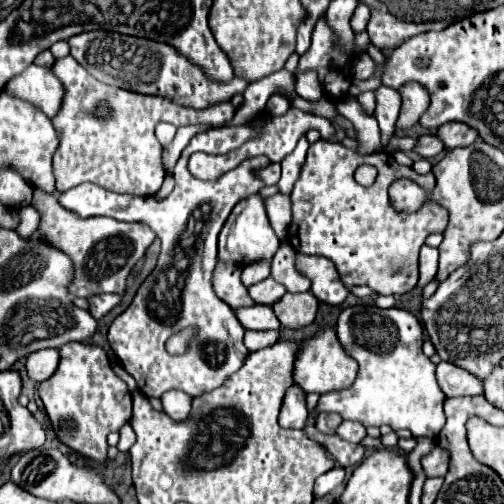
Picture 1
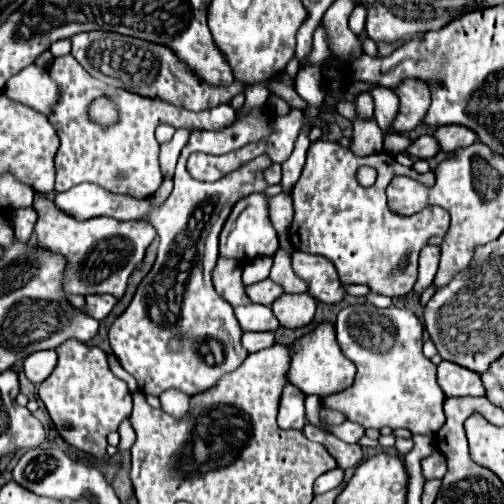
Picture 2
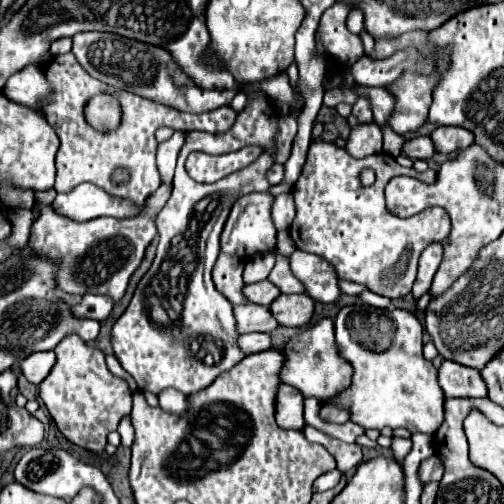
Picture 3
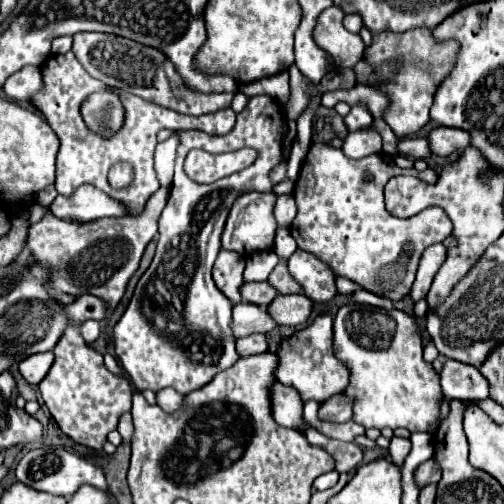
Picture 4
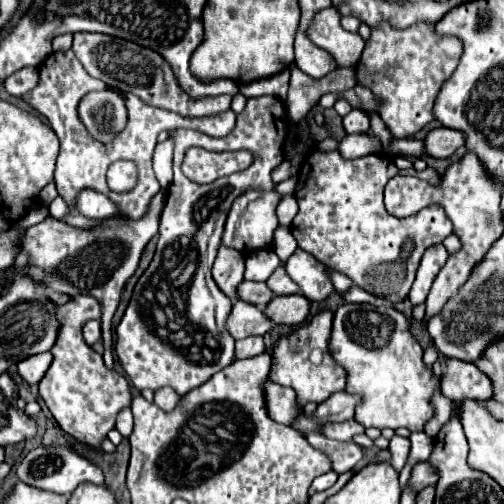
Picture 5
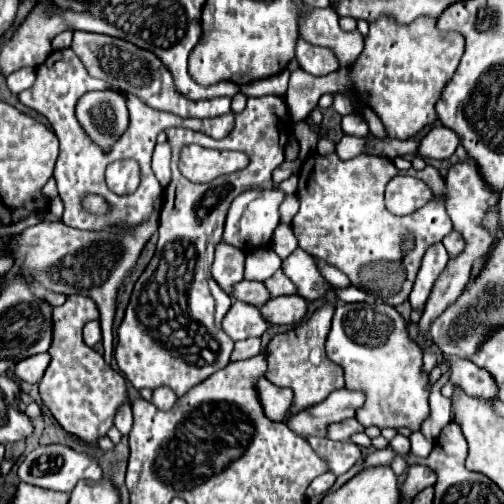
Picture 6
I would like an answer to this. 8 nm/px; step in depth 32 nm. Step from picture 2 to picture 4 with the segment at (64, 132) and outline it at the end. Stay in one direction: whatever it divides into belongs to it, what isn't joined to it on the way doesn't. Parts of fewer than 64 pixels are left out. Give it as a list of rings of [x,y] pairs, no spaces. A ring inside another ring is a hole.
[[[72,52],[52,54],[42,66],[42,78],[44,78],[44,86],[40,92],[36,92],[32,96],[32,104],[46,116],[48,124],[60,138],[60,152],[56,158],[56,190],[58,190],[58,194],[72,196],[78,186],[92,184],[98,190],[106,192],[110,198],[120,200],[120,204],[128,210],[130,216],[142,214],[148,198],[160,188],[160,182],[156,180],[156,172],[154,172],[156,134],[160,130],[164,130],[164,128],[168,128],[168,130],[202,130],[212,136],[224,136],[234,128],[234,122],[236,122],[236,114],[232,108],[226,108],[226,110],[220,110],[214,114],[204,114],[204,116],[184,116],[174,110],[150,104],[134,94],[122,92],[120,98],[126,108],[124,128],[120,132],[116,132],[116,136],[112,136],[108,140],[100,140],[100,136],[92,134],[86,128],[86,124],[80,116],[80,104],[84,102],[84,98],[88,94],[104,90],[106,86],[100,80],[92,78],[82,68],[82,64],[76,60],[76,56]],[[116,162],[130,162],[134,166],[134,174],[136,174],[134,182],[132,182],[132,186],[128,186],[124,190],[110,188],[108,178],[106,178],[108,170]]]

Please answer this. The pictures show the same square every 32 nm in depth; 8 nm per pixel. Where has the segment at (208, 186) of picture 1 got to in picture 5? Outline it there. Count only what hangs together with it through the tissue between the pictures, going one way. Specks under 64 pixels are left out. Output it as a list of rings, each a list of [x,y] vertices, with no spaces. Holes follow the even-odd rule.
[[[260,96],[260,98],[248,98],[246,108],[236,116],[234,130],[224,138],[212,138],[212,136],[206,136],[204,132],[184,130],[184,128],[170,130],[170,138],[174,140],[174,164],[172,164],[174,180],[168,186],[166,204],[160,216],[160,238],[158,238],[156,254],[150,266],[146,268],[146,272],[138,278],[130,304],[124,312],[124,318],[116,326],[116,348],[114,348],[116,362],[120,364],[128,380],[138,390],[144,390],[144,388],[158,390],[162,386],[170,386],[176,390],[176,394],[184,396],[186,392],[204,384],[216,372],[220,372],[222,368],[234,362],[234,340],[232,336],[228,336],[224,328],[232,302],[212,280],[210,268],[214,264],[216,248],[220,246],[220,238],[222,238],[222,230],[226,222],[226,214],[234,198],[244,194],[246,190],[272,190],[274,188],[270,172],[284,160],[284,142],[288,138],[288,128],[290,128],[290,120],[286,114],[286,104],[276,96]],[[193,146],[214,152],[248,150],[252,152],[254,160],[248,166],[248,170],[224,176],[220,180],[214,180],[212,184],[194,184],[180,170],[186,148]],[[84,190],[78,196],[76,208],[80,210],[80,214],[88,218],[108,218],[116,214],[116,204],[110,204],[110,200],[104,194],[92,192],[92,190]],[[58,196],[58,198],[54,198],[54,200],[50,202],[48,210],[50,210],[50,214],[52,214],[52,216],[56,216],[56,218],[64,218],[64,216],[66,216],[66,212],[68,212],[68,204]]]

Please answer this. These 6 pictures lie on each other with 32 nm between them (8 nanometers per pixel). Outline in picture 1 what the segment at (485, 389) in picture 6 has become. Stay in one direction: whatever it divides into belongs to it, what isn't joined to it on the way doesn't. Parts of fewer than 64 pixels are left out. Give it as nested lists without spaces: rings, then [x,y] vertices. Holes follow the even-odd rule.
[[[440,362],[436,368],[436,376],[446,396],[480,396],[484,392],[482,382],[456,364]]]

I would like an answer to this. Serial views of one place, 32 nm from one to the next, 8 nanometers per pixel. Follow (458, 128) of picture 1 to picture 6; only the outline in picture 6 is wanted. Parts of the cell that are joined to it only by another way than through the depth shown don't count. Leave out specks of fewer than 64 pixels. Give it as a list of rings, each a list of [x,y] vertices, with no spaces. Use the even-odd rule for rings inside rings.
[[[446,126],[432,128],[418,144],[418,156],[422,158],[436,158],[444,160],[450,158],[460,144],[460,138]]]

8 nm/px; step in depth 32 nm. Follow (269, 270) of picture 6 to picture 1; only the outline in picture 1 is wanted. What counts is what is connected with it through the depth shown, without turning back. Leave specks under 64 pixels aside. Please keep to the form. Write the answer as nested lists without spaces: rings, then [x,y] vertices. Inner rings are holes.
[[[268,260],[252,262],[252,264],[244,266],[244,270],[242,270],[242,282],[246,286],[252,286],[252,284],[256,284],[268,276],[270,276],[270,262]]]

